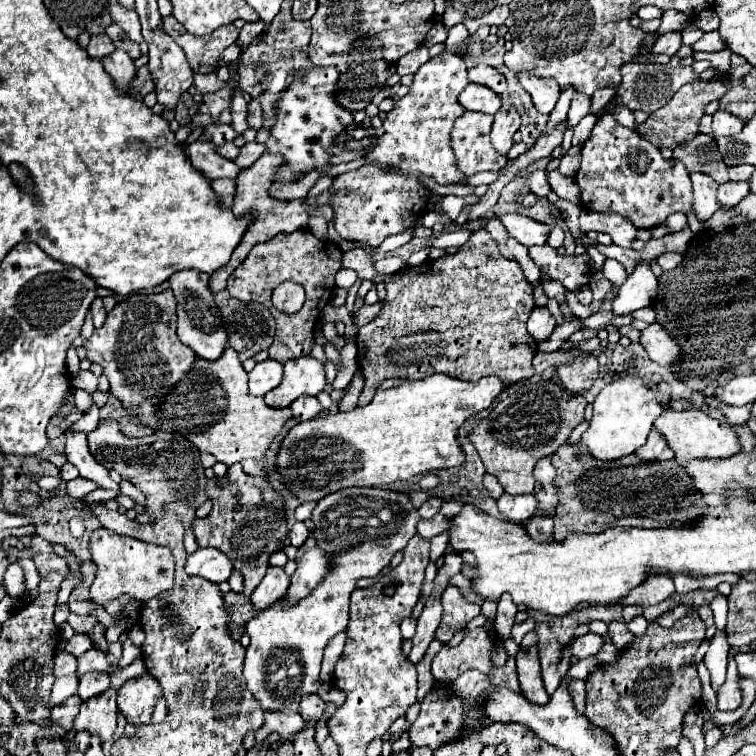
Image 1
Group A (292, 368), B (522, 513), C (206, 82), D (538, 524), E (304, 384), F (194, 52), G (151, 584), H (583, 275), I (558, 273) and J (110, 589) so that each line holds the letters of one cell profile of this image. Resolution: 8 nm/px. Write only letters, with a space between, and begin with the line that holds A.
A E
B
C
D
F
G J
H I

